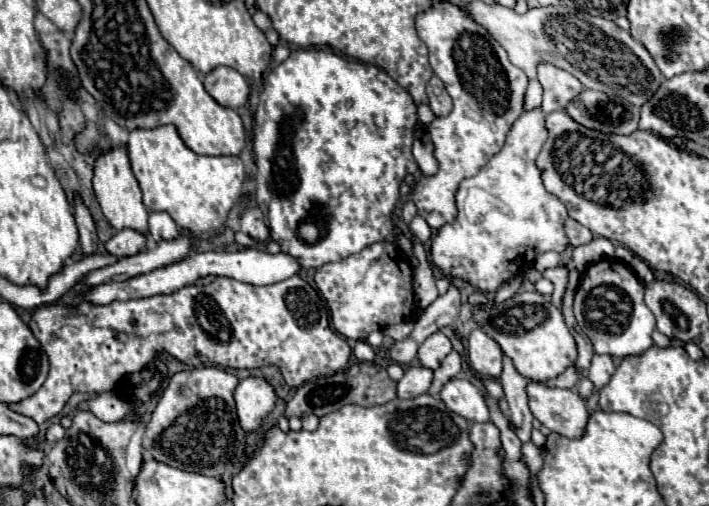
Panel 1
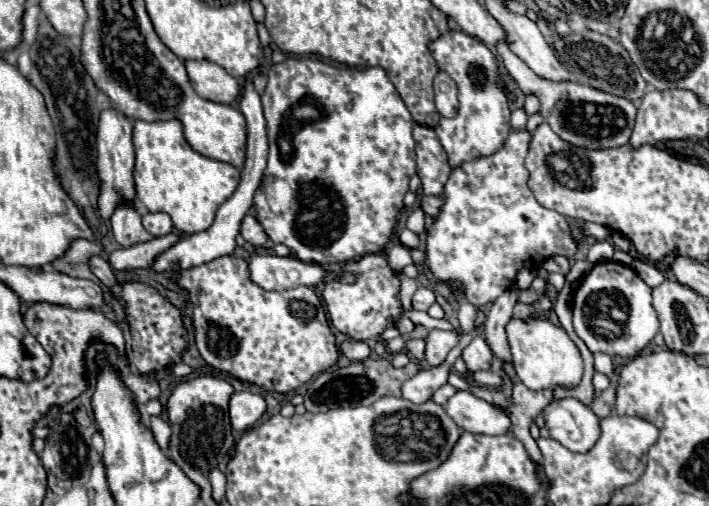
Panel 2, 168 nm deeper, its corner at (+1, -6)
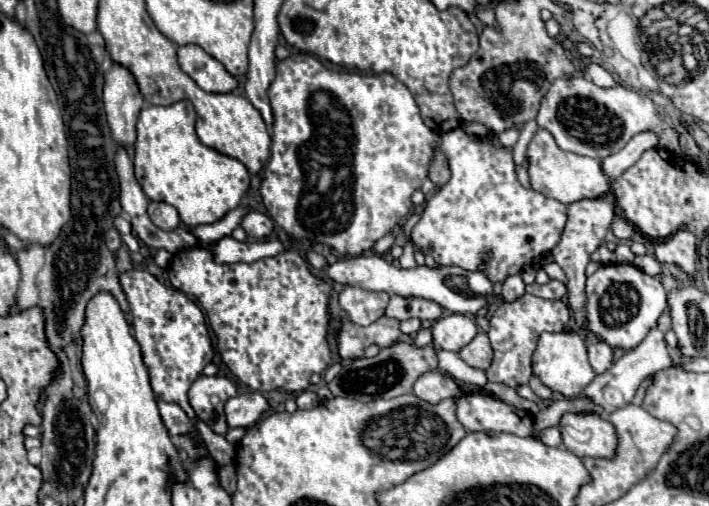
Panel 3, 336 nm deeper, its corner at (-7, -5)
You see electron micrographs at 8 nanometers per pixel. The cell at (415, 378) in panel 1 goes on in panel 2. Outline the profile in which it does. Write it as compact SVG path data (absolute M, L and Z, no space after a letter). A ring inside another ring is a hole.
M482 324L476 326L472 332L464 334L460 338L459 343L449 352L444 364L440 368L422 368L416 372L416 376L412 376L410 380L406 380L402 384L402 396L410 402L416 404L424 404L426 400L432 398L432 394L446 384L450 371L452 370L455 361L461 356L463 349L472 342L472 338L482 334Z

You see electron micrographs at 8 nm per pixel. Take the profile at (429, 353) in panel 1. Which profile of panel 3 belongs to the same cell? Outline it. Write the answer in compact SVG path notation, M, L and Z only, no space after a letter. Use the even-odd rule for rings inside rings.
M448 315L448 317L440 317L434 323L432 333L436 347L446 351L460 351L478 333L478 327L474 319L466 315Z

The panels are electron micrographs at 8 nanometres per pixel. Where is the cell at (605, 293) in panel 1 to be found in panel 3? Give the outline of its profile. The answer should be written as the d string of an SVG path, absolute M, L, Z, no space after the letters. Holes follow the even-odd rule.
M610 263L600 265L586 281L588 321L590 329L616 349L634 349L656 327L658 317L666 309L666 291L658 277L650 277L634 265Z

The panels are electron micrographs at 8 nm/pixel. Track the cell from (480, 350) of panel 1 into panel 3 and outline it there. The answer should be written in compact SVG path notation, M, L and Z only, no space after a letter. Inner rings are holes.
M478 333L466 347L462 347L460 357L476 369L488 369L492 363L492 347L486 333Z

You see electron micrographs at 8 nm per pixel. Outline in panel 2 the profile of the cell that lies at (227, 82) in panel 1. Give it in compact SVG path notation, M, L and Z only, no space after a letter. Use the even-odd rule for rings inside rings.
M188 60L186 70L194 90L202 98L218 102L218 104L234 104L238 100L240 84L224 68L206 60L204 62Z

